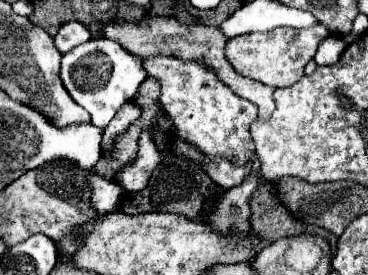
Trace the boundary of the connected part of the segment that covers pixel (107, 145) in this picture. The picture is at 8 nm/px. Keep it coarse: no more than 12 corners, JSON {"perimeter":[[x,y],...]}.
{"perimeter":[[133,103],[117,111],[103,129],[103,147],[109,153],[115,137],[141,115]]}

